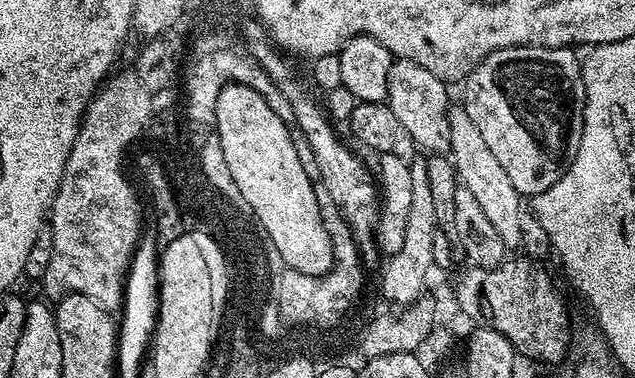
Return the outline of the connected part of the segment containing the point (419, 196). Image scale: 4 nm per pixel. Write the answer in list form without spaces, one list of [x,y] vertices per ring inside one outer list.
[[[411,161],[410,175],[412,176],[412,204],[408,204],[408,224],[404,224],[404,244],[400,244],[400,252],[389,255],[385,259],[380,270],[383,296],[390,302],[399,302],[397,305],[402,308],[423,297],[425,290],[422,289],[426,286],[426,277],[429,276],[430,270],[435,269],[432,240],[439,234],[425,161]]]

